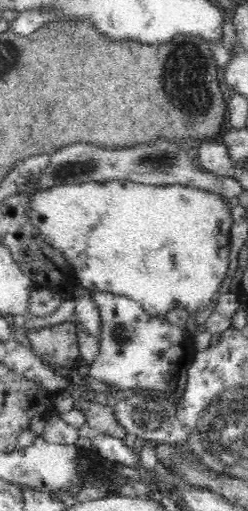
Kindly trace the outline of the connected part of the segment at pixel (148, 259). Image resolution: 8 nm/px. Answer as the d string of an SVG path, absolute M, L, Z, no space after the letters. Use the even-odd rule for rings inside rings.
M107 181L86 183L72 183L54 186L48 189L41 189L34 195L31 195L30 207L28 207L28 218L36 226L38 232L44 236L44 240L60 250L66 262L70 264L78 288L90 290L91 292L104 292L113 295L124 296L132 299L142 305L148 316L166 315L170 311L184 308L192 314L201 313L206 310L211 301L219 297L221 285L228 277L228 255L230 255L230 226L232 218L230 209L225 201L226 197L220 196L214 192L193 188L192 186L183 186L180 184L172 185L146 185L144 183L132 183L132 181Z

